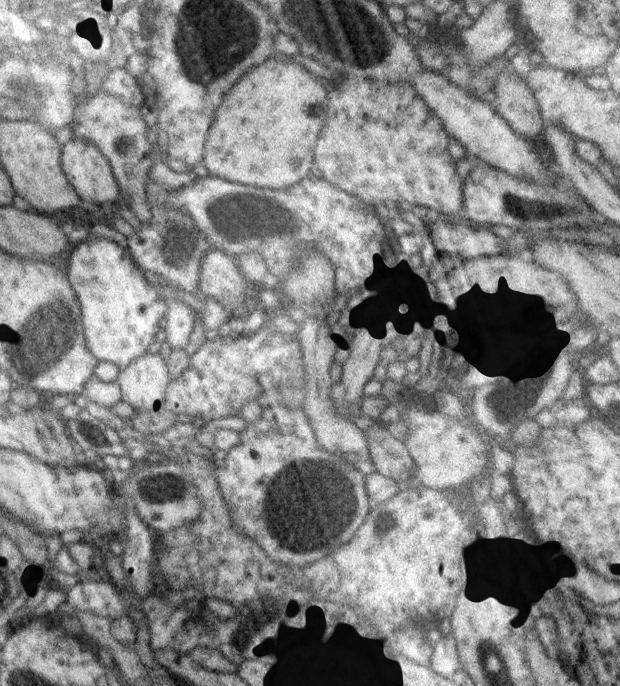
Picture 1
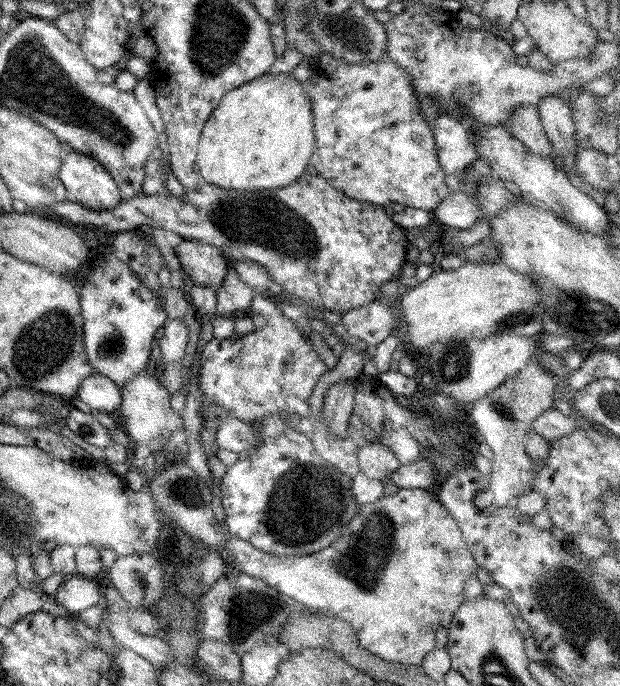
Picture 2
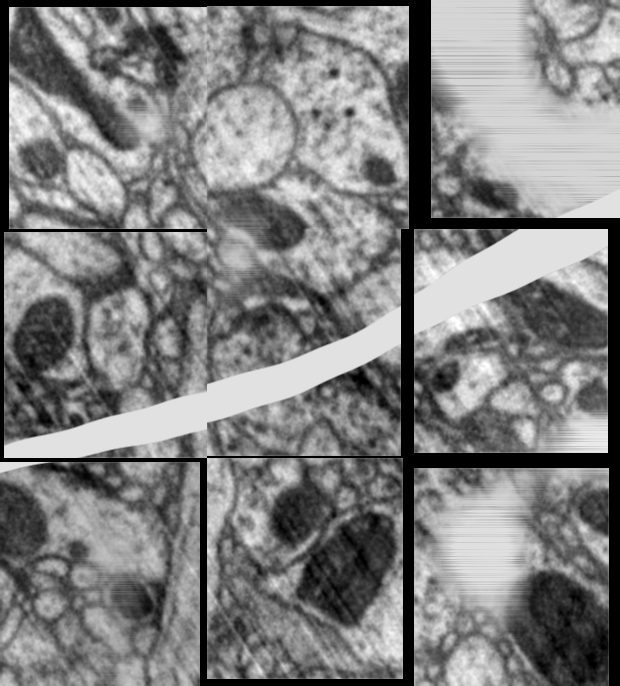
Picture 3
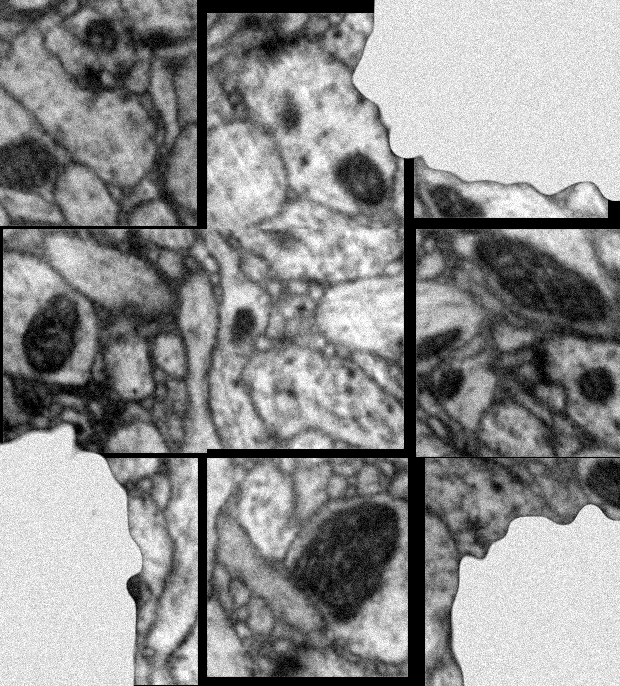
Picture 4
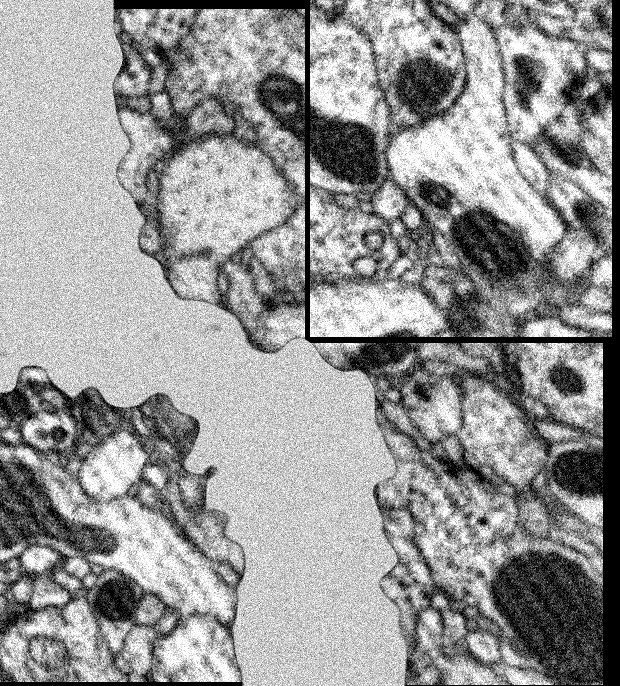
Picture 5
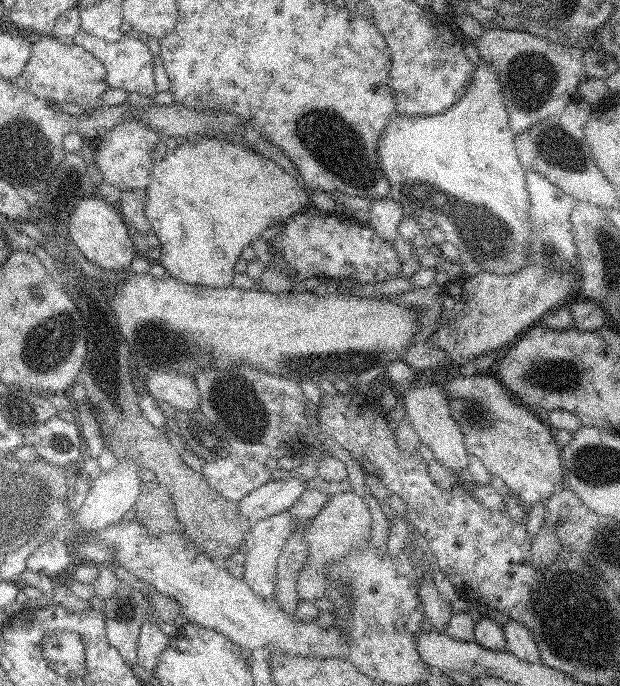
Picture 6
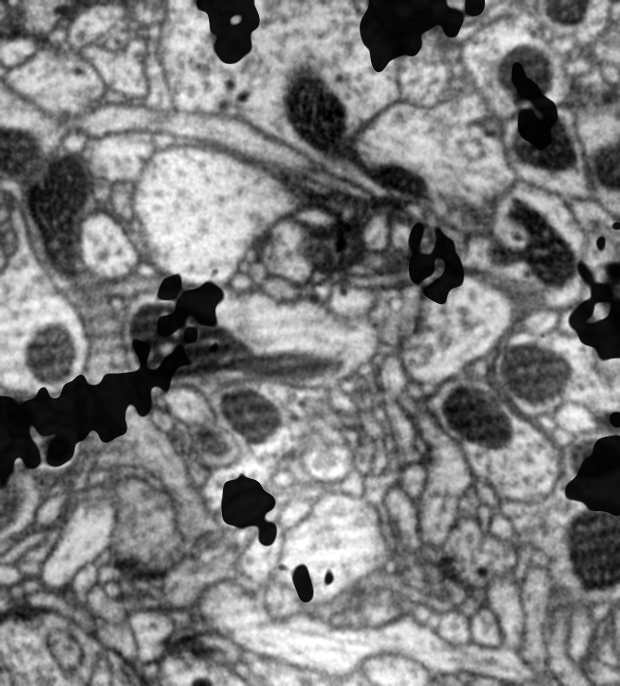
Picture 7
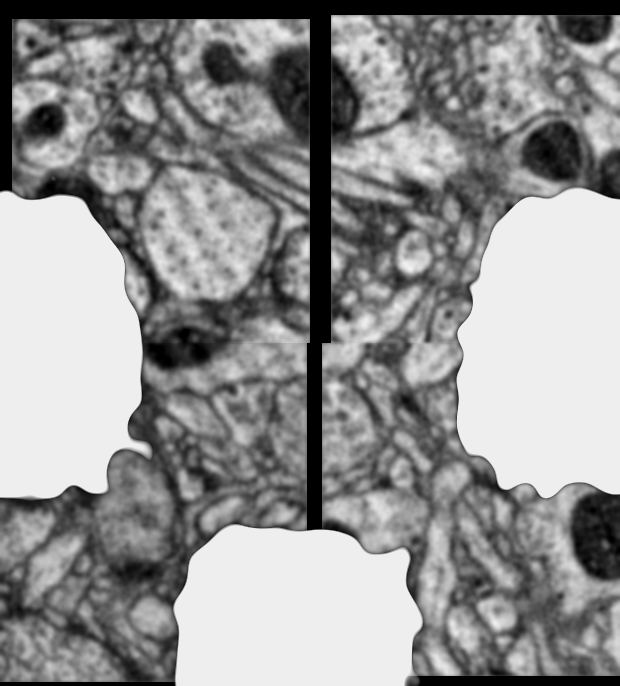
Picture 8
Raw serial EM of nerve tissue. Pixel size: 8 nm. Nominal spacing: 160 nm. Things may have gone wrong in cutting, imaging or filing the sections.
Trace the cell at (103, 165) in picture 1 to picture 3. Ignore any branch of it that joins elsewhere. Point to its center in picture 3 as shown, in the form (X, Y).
(93, 182)

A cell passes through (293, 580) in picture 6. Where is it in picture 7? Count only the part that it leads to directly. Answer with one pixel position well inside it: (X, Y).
(281, 603)

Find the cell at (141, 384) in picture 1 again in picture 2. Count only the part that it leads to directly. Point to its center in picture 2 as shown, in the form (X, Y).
(146, 408)

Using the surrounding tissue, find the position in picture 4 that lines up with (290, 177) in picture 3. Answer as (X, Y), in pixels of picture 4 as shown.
(291, 200)

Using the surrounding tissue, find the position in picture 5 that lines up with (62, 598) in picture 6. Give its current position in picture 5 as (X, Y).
(50, 593)

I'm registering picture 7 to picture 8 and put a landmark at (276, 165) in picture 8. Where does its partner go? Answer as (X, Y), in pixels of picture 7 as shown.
(264, 146)

